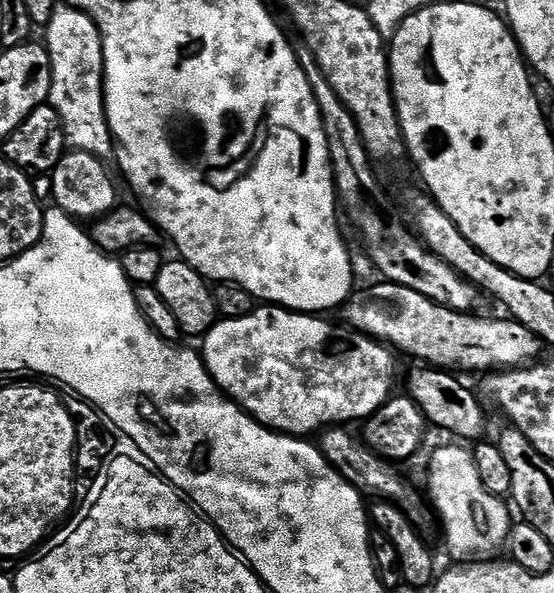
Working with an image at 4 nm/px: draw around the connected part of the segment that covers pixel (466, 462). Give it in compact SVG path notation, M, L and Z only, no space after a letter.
M464 444L445 445L433 453L429 461L429 489L427 497L439 518L439 525L445 528L445 545L449 548L450 562L457 565L474 565L477 561L492 561L497 553L506 548L509 540L511 520L510 506L502 498L491 495L483 487L483 479L479 479L479 471L475 471L473 454Z

